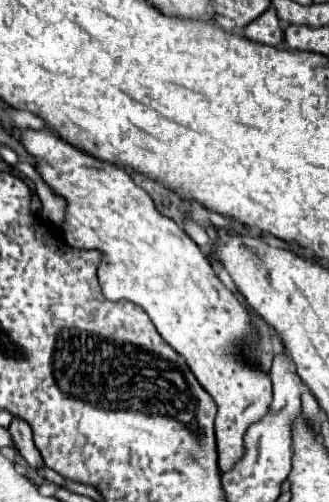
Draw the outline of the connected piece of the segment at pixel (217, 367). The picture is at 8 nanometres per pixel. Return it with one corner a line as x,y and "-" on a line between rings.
17,128
17,138
27,150
27,154
35,158
35,170
39,172
43,182
53,190
53,194
65,198
67,202
65,220
61,224
65,242
75,246
77,250
99,250
101,252
99,284
103,288
105,298
113,302
129,300
141,306
149,314
151,322
155,324
163,340
169,342
185,358
197,382
215,400
219,408
215,416
219,472
223,474
231,470
231,464
235,464
243,456
243,434
247,426
263,418
271,402
269,374
249,366
237,356
239,342
243,342
249,334
255,334
255,326
251,324
249,314
245,312
243,304
217,278
215,270
211,268
209,260
199,250
199,246
183,230
179,230
175,222
169,222
169,218
163,218
155,210
155,206
151,206
149,194
141,190
139,186
135,186
135,182
123,168
109,164
109,162
99,162
97,158
91,158
89,154
75,150
61,138
53,136
47,128
43,130

